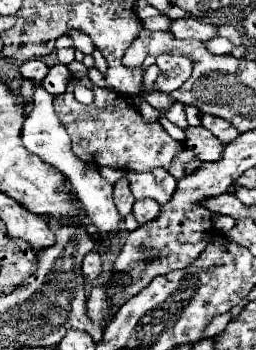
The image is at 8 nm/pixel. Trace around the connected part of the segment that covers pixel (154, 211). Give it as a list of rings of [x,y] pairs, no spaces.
[[[142,199],[142,201],[136,201],[136,203],[134,203],[132,213],[134,213],[136,221],[138,221],[140,225],[144,225],[144,223],[152,221],[152,219],[160,213],[160,205],[154,203],[154,201],[150,201],[150,199]]]

